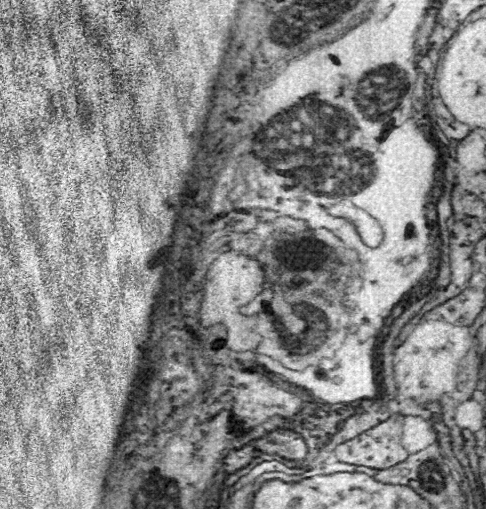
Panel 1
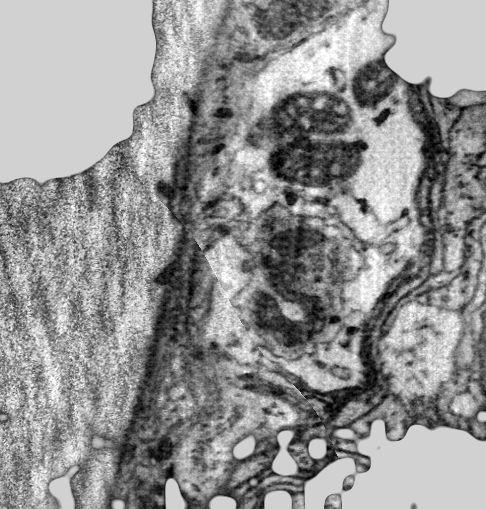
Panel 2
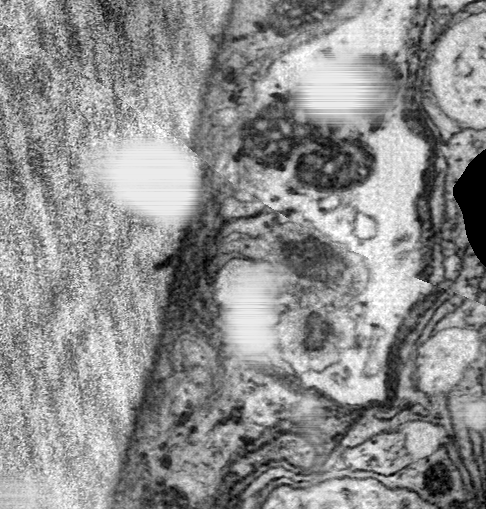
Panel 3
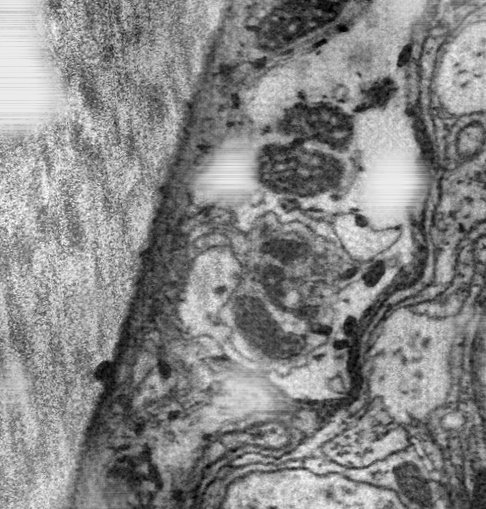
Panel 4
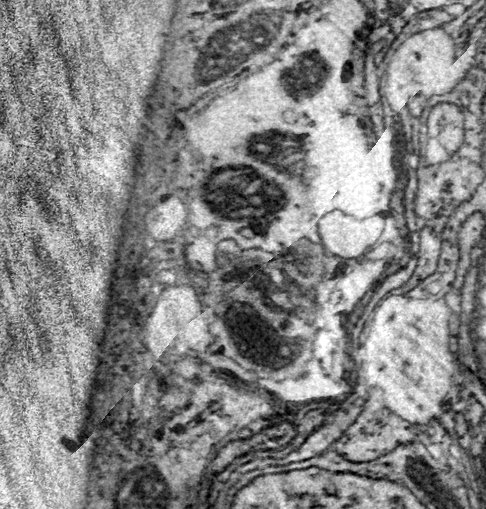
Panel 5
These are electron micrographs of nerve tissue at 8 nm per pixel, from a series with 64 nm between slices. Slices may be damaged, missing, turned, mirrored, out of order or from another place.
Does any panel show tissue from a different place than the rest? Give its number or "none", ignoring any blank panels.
none

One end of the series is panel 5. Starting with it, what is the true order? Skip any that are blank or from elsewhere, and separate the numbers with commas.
5, 4, 2, 1, 3

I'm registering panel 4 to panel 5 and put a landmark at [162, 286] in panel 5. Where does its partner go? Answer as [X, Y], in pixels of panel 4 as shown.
[197, 253]

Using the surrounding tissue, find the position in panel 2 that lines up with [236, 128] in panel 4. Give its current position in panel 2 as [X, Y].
[238, 122]

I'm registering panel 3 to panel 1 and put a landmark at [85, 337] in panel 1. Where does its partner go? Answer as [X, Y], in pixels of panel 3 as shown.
[93, 342]

